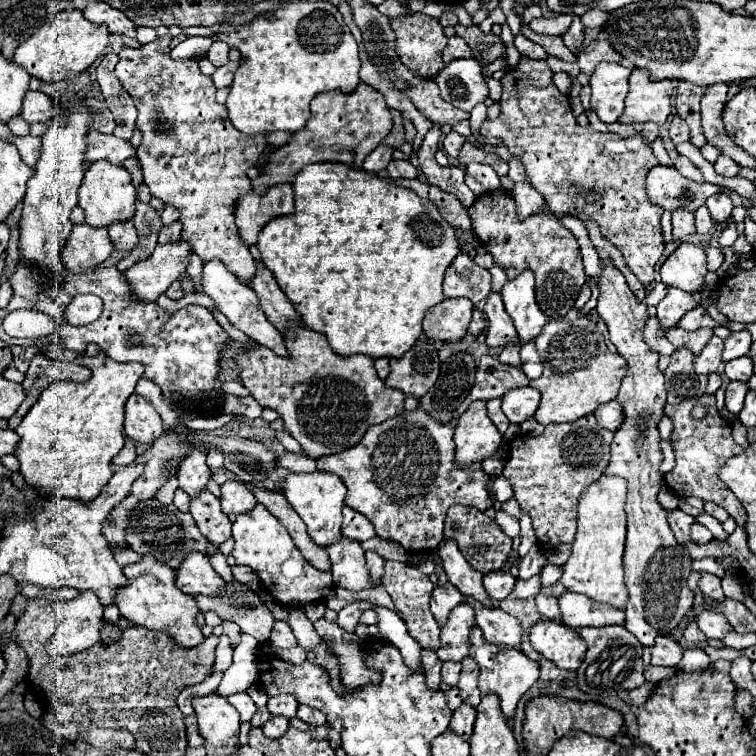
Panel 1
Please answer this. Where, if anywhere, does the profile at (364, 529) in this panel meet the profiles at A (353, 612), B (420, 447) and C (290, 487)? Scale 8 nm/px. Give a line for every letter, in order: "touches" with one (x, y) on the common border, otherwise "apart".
A: apart
B: touches (363, 515)
C: touches (341, 520)

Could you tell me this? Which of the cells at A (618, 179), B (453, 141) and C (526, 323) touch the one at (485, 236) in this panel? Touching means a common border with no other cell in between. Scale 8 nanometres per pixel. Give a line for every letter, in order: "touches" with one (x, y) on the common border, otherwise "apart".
A: touches (551, 211)
B: apart
C: touches (534, 289)

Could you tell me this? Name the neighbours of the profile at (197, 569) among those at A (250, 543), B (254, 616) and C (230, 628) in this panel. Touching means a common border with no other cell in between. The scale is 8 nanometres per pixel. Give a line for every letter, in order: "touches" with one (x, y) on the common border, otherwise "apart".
A: apart
B: touches (211, 594)
C: apart

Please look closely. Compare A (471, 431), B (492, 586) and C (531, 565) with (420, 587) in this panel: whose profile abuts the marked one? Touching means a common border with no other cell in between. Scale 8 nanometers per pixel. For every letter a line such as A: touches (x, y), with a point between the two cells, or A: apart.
A: apart
B: apart
C: apart

